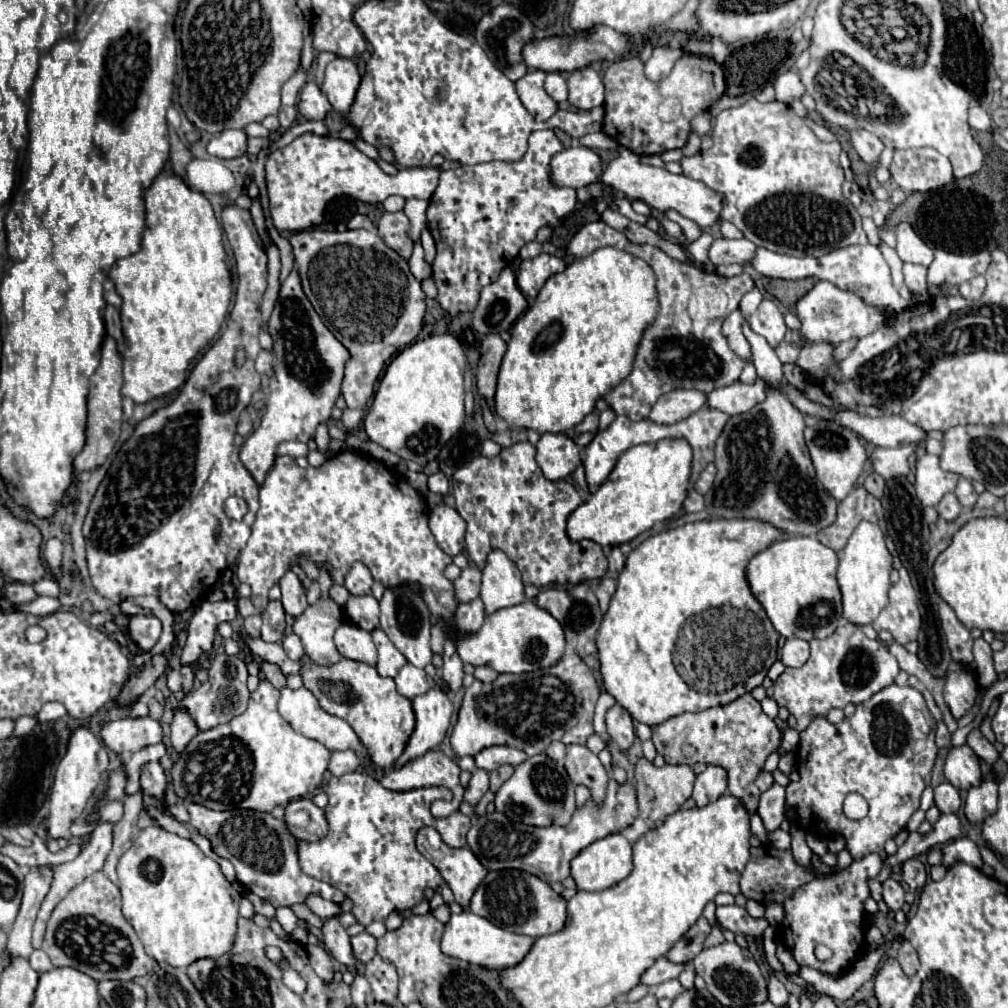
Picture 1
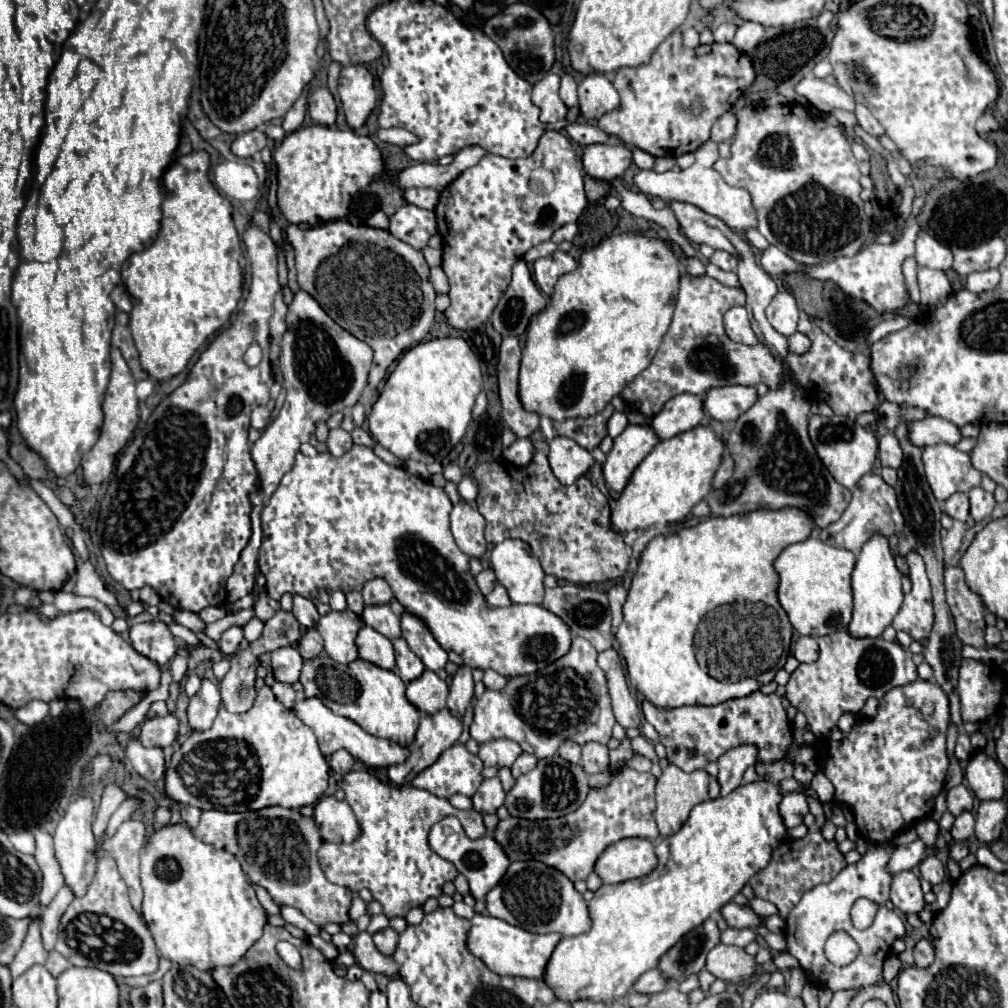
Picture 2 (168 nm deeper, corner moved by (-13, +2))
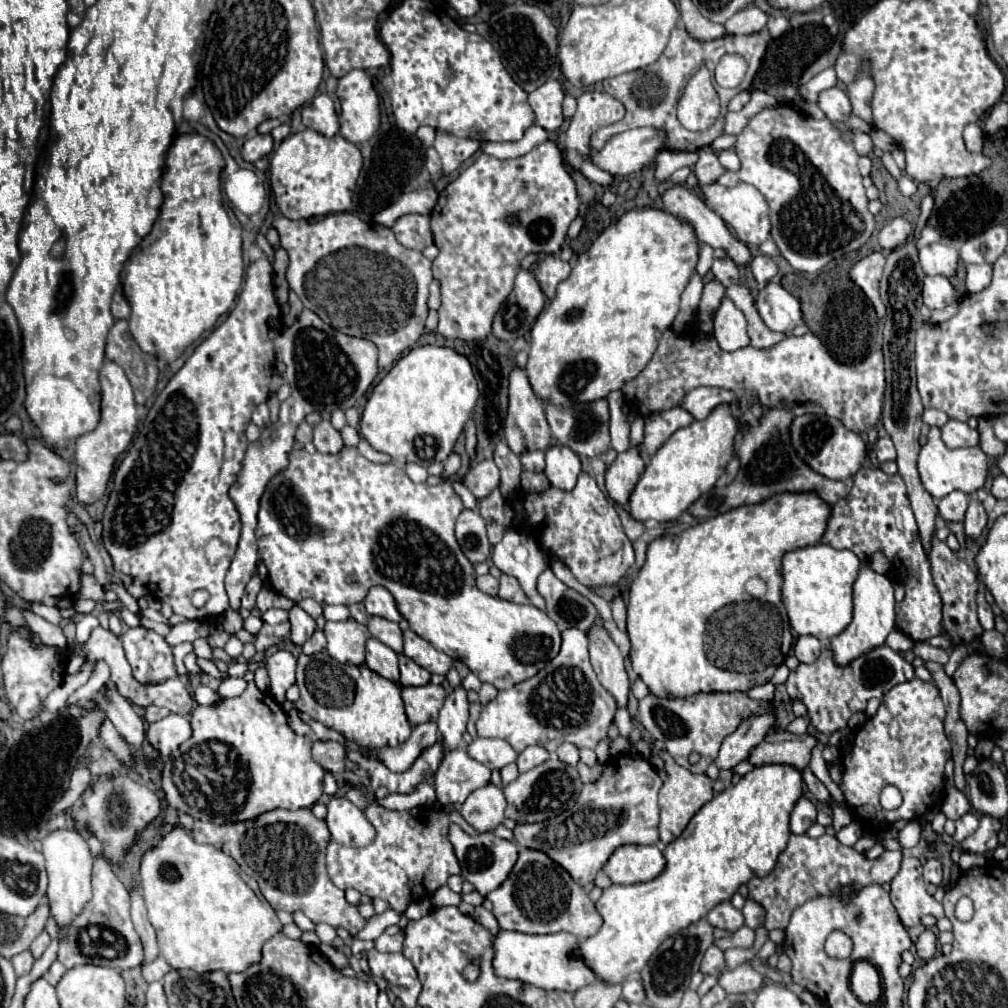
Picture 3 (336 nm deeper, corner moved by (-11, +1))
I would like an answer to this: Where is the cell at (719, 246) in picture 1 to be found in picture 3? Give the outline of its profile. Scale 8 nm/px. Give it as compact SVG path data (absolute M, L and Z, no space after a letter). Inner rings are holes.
M714 259L714 263L712 263L712 273L714 273L714 277L724 285L724 287L728 287L728 285L734 285L734 283L738 283L740 281L740 271L738 271L738 267L734 265L734 261L732 259Z

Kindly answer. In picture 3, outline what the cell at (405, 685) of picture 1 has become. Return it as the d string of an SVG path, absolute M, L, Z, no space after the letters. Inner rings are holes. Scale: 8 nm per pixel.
M434 683L420 685L420 687L402 687L406 715L414 727L420 723L436 721L444 697L446 697L444 687Z

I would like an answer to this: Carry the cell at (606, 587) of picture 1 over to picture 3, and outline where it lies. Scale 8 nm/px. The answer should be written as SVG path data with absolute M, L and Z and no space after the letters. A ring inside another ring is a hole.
M614 597L614 601L612 601L612 617L614 617L618 629L626 631L626 605L624 605L622 597Z

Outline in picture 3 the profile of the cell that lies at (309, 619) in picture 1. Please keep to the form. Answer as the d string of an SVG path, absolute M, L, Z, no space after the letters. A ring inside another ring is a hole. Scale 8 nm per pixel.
M326 621L324 635L328 639L326 651L338 663L362 665L364 663L364 645L370 637L368 629L358 621Z

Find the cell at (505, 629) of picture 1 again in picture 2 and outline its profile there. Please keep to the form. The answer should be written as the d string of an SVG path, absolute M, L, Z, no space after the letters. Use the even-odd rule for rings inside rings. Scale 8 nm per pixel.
M352 446L344 456L336 458L332 456L330 452L322 452L322 454L316 454L314 458L310 456L304 456L304 454L296 454L296 462L294 462L294 468L284 474L284 478L280 480L276 492L272 494L272 498L266 502L264 510L262 510L262 532L264 532L264 538L262 538L262 546L260 546L260 558L258 558L258 566L262 570L262 574L266 576L266 592L270 598L274 600L280 600L282 594L292 594L292 596L304 596L304 598L318 598L320 590L324 588L328 594L340 590L340 592L360 592L362 586L372 580L372 578L378 578L382 576L396 600L414 616L418 616L426 626L428 630L432 632L432 636L438 640L438 644L446 650L446 652L456 652L464 658L466 666L470 666L472 670L474 668L480 668L480 670L496 670L498 674L506 676L506 678L512 678L512 676L524 676L524 674L532 674L540 668L546 668L548 664L556 662L558 658L562 658L568 650L570 650L570 644L572 644L572 634L570 634L570 628L566 628L564 620L558 618L556 614L552 614L550 610L546 610L544 606L534 606L534 604L512 604L508 608L490 608L486 604L486 598L484 594L478 590L476 586L476 580L470 572L470 558L456 546L454 538L452 538L452 532L450 532L450 510L452 510L452 502L450 498L446 496L446 492L438 486L434 486L432 482L428 480L422 480L418 476L412 476L408 474L404 468L398 468L398 466L390 466L386 464L384 460L380 460L372 448L368 446Z

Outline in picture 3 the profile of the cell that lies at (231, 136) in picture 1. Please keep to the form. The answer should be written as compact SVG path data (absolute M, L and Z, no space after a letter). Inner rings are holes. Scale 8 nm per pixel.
M256 133L254 137L250 137L250 139L244 141L244 145L242 145L242 159L250 161L250 163L256 163L260 157L272 153L272 145L274 143L272 143L270 135Z

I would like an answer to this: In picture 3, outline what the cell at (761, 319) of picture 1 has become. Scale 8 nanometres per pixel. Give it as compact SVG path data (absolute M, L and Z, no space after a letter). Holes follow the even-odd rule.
M768 283L760 289L756 297L756 309L772 331L790 333L802 323L800 301L778 283Z

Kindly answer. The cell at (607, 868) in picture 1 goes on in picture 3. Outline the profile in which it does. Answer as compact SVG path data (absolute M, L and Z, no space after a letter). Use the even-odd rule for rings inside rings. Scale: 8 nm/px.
M622 845L604 865L604 873L612 883L632 885L654 879L662 869L662 851L656 845Z

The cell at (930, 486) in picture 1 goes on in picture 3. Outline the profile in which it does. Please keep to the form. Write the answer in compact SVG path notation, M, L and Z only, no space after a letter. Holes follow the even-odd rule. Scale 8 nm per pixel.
M932 427L928 433L928 443L920 449L918 471L922 485L934 499L942 499L952 491L962 491L966 495L984 487L988 475L988 457L980 447L966 447L966 449L948 449L940 439L940 429Z

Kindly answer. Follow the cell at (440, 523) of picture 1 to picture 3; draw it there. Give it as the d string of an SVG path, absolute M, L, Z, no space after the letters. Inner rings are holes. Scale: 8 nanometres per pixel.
M464 509L456 521L456 539L472 565L490 557L490 543L486 537L484 519L476 509Z

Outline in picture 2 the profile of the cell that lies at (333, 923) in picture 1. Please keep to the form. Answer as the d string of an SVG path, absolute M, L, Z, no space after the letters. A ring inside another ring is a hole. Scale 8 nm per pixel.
M360 932L354 940L354 956L356 962L374 974L384 974L388 978L400 978L400 966L392 956L384 956L372 942L368 932Z

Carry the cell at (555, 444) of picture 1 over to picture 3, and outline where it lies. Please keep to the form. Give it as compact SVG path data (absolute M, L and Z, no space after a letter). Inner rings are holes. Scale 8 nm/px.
M552 445L546 449L546 477L552 487L570 491L576 485L576 479L580 475L580 457L578 453L572 453L566 445Z

